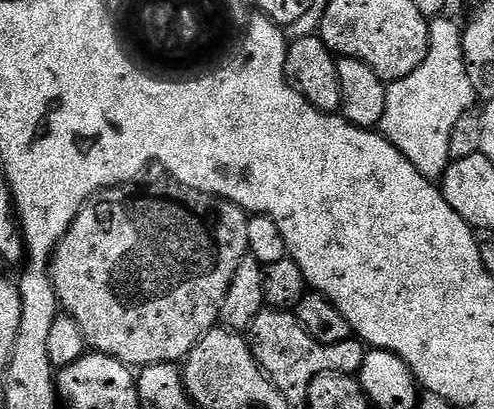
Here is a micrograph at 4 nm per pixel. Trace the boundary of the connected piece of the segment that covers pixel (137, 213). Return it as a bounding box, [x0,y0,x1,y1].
[50,165,248,369]

